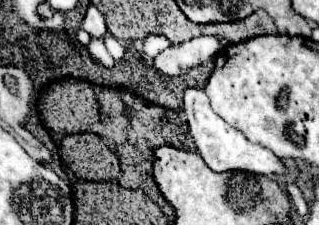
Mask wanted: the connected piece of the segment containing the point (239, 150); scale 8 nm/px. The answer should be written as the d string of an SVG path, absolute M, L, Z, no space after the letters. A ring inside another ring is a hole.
M187 88L183 94L183 112L187 118L187 126L189 126L189 134L199 150L199 154L203 156L205 164L213 170L213 172L227 172L227 170L245 170L245 172L253 172L253 174L283 174L285 166L281 164L281 160L267 148L249 142L237 128L229 126L221 116L217 116L211 110L209 98L201 88Z

